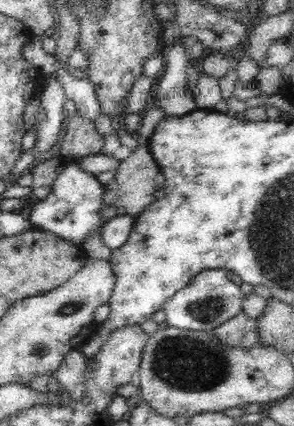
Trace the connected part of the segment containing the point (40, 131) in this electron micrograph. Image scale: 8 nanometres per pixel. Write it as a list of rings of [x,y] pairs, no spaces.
[[[50,75],[41,93],[41,106],[39,114],[36,116],[37,127],[35,135],[37,141],[33,147],[35,157],[33,163],[46,160],[56,153],[59,145],[59,135],[61,135],[61,125],[63,125],[64,106],[68,101],[63,84],[56,75]]]

